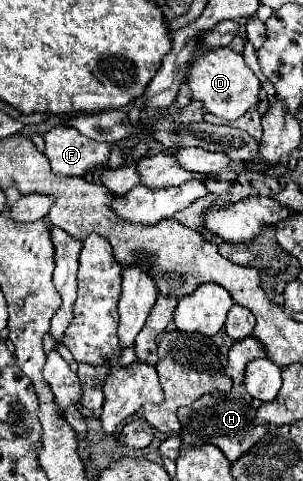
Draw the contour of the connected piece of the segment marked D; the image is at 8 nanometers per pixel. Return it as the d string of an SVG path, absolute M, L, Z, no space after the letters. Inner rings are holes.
M230 48L210 50L202 54L202 60L194 60L188 72L188 86L192 90L192 98L204 102L204 108L210 114L216 114L224 120L238 120L252 106L260 104L260 80L256 74L244 64L242 54L236 54Z

